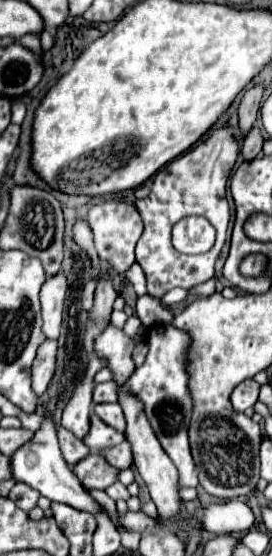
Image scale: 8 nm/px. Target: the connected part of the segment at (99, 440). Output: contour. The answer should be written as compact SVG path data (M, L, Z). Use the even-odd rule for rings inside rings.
M90 414L90 432L84 438L90 452L102 452L102 450L114 448L122 440L124 440L124 434L120 434L118 430L106 426L96 414Z

